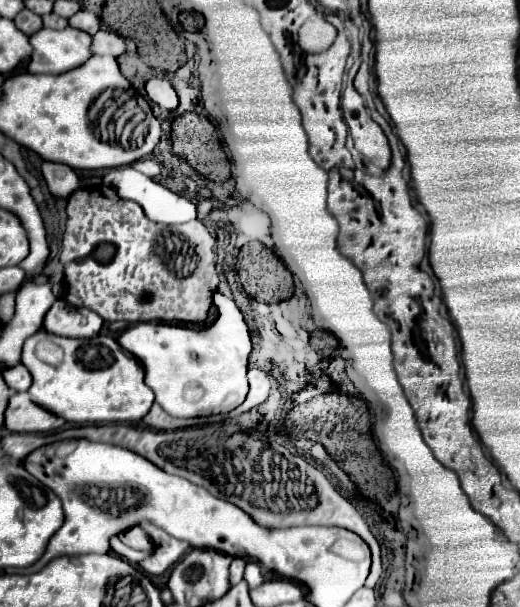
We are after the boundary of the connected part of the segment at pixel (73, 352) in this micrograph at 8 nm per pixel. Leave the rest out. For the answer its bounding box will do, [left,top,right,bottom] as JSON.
[21,330,153,424]

